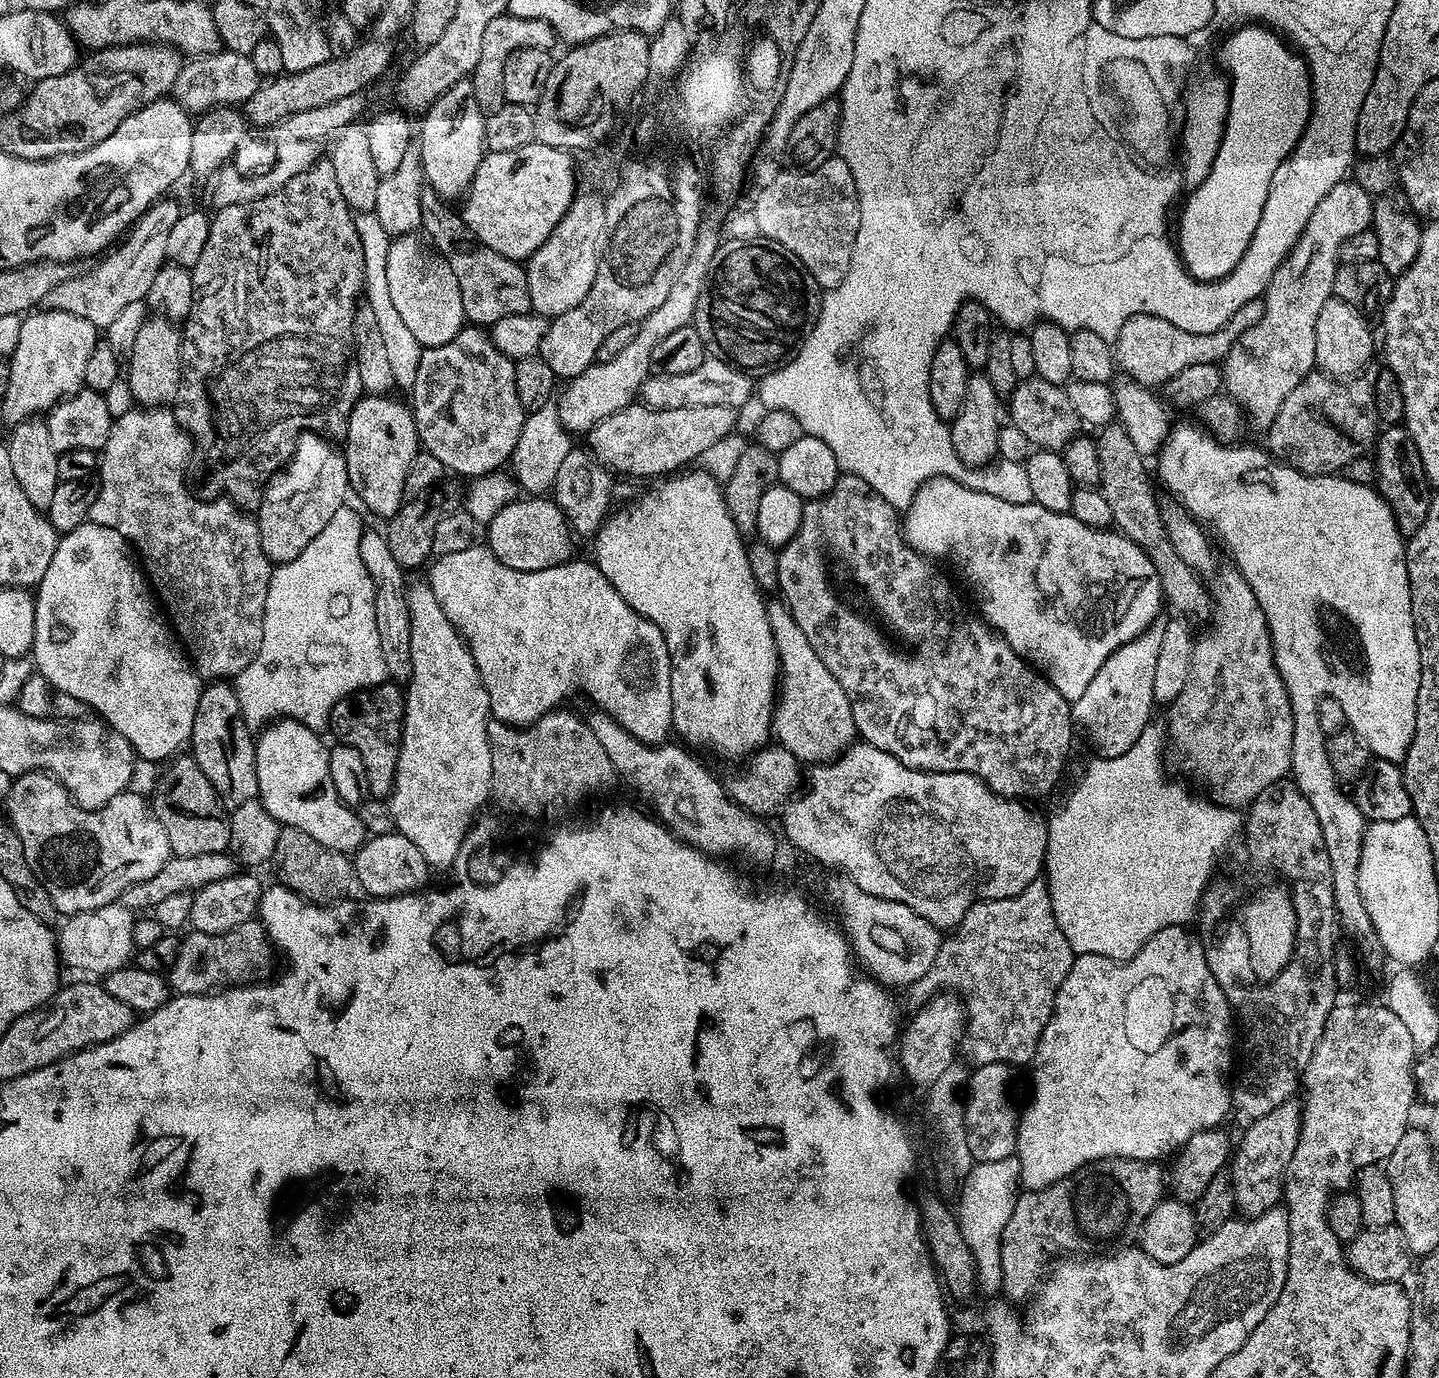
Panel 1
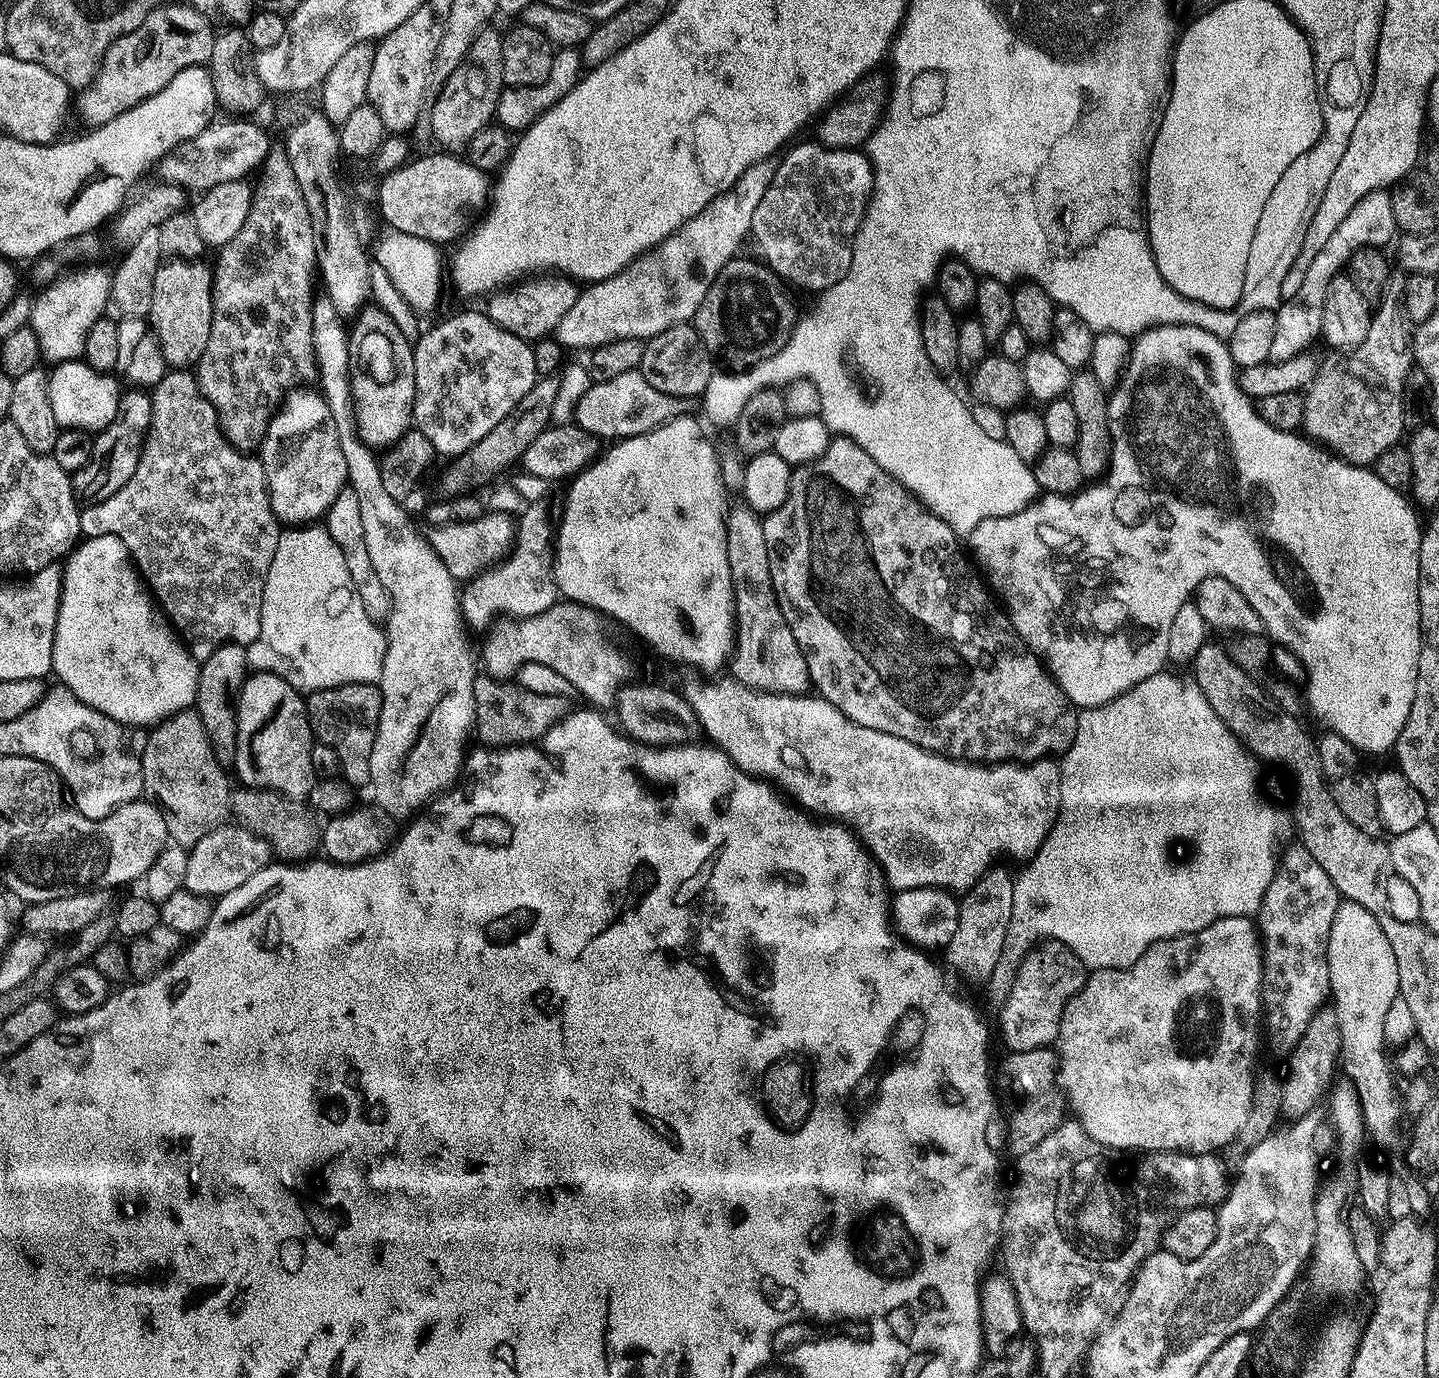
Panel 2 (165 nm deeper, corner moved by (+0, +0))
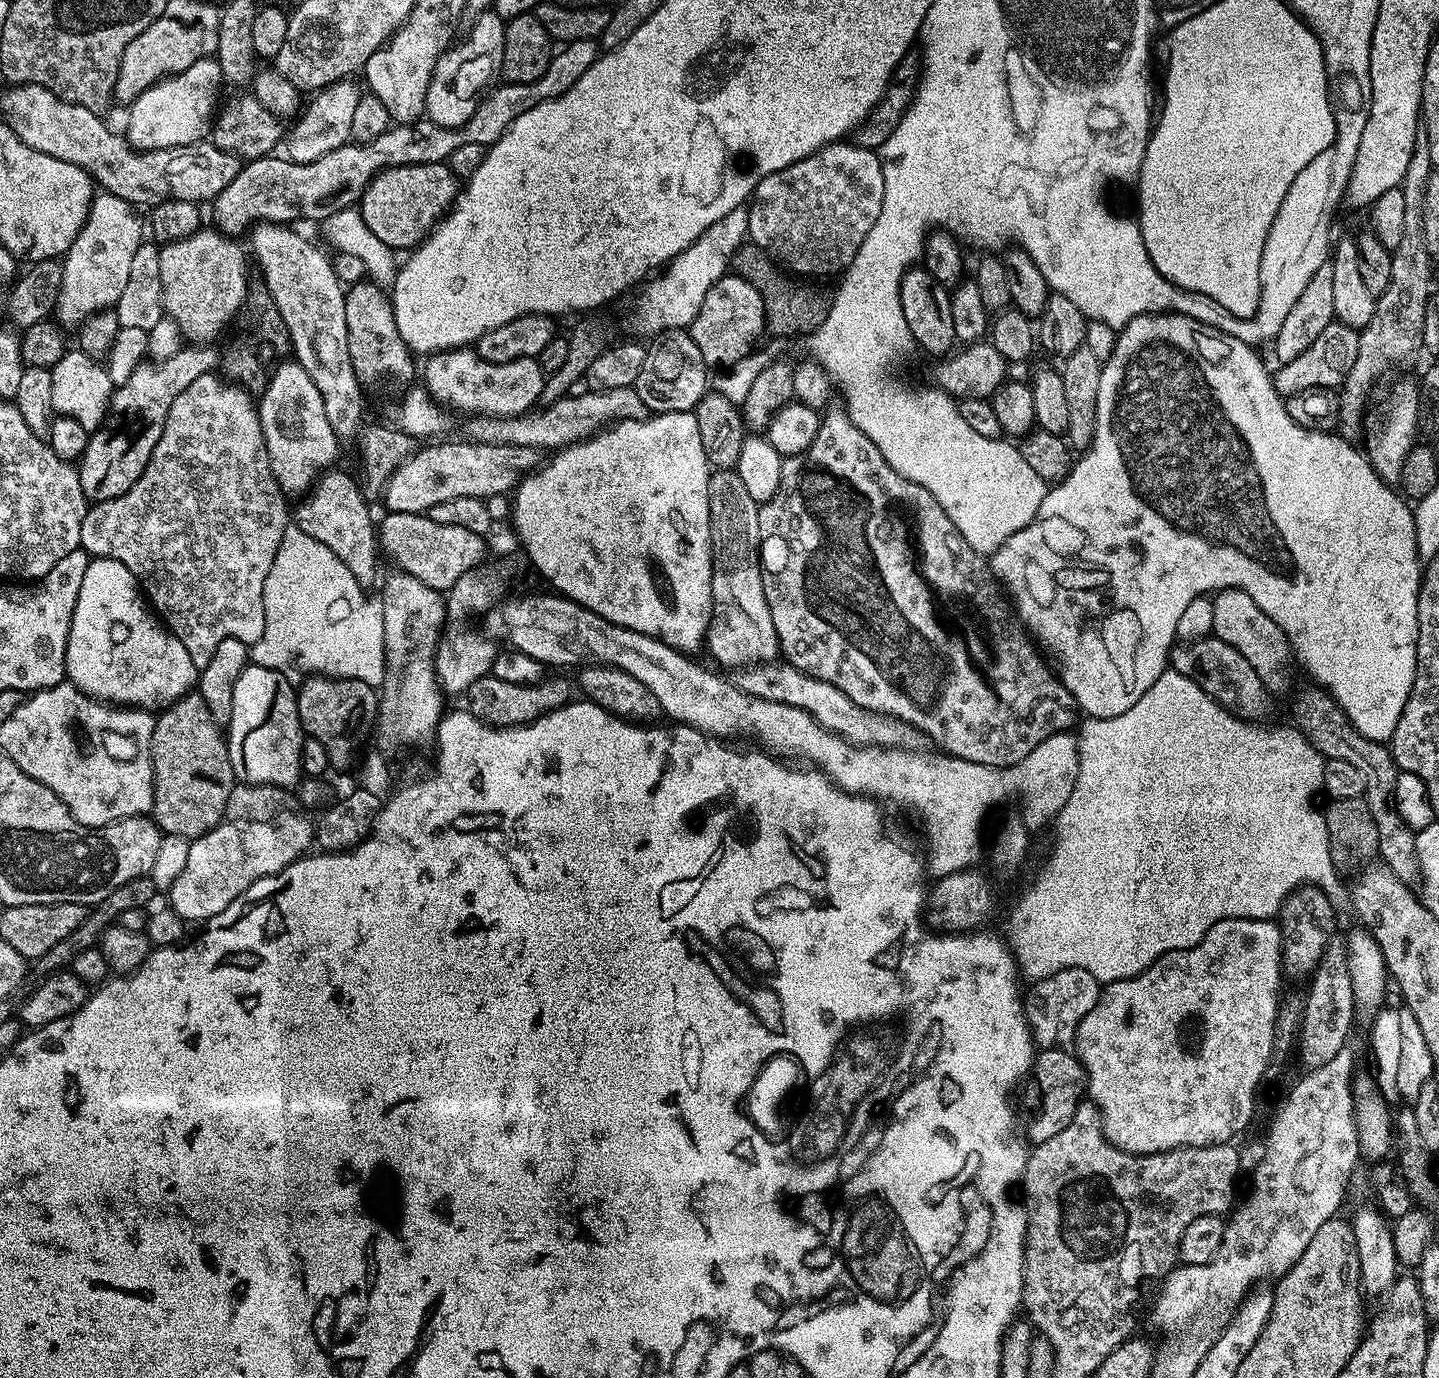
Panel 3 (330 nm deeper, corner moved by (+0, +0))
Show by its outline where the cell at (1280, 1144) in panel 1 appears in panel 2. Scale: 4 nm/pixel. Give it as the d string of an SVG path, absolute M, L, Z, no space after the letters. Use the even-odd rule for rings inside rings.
M1325 1006L1317 1012L1316 1017L1310 1022L1310 1026L1307 1027L1306 1034L1302 1036L1298 1046L1286 1060L1288 1077L1284 1076L1282 1080L1281 1113L1285 1117L1288 1115L1289 1121L1302 1119L1329 1095L1334 1084L1332 1075L1335 1074L1336 1070L1338 1072L1338 1061L1341 1056L1340 1027L1338 1026L1336 1010L1335 1007Z

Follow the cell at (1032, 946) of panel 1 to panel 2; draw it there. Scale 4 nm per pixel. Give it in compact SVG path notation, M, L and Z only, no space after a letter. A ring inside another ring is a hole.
M1045 939L1019 961L1010 980L1008 997L999 1009L1000 1032L1014 1052L1055 1045L1060 1035L1060 1019L1068 999L1082 987L1086 979L1083 962L1062 942Z

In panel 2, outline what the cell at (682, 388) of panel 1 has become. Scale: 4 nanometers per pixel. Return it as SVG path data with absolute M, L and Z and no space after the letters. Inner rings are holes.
M636 369L618 374L606 382L591 383L586 394L579 400L574 418L577 427L587 430L599 439L621 440L649 432L674 415L687 413L688 404L689 401L685 397L675 398L654 390L654 386Z

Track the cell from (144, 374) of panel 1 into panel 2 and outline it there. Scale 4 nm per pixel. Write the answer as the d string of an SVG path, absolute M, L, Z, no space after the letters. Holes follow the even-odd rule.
M179 258L161 263L154 274L154 294L146 320L169 369L191 369L202 358L202 350L206 350L212 321L212 274L213 269L204 262Z

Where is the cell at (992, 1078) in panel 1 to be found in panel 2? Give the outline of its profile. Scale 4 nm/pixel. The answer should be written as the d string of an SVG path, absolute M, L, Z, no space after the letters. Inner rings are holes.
M1051 1047L1035 1048L1025 1052L1009 1051L1004 1060L1004 1068L1012 1079L1012 1084L1024 1095L1024 1101L1012 1112L1008 1120L1008 1152L1015 1158L1034 1150L1046 1134L1065 1123L1066 1097L1058 1083L1058 1056Z

